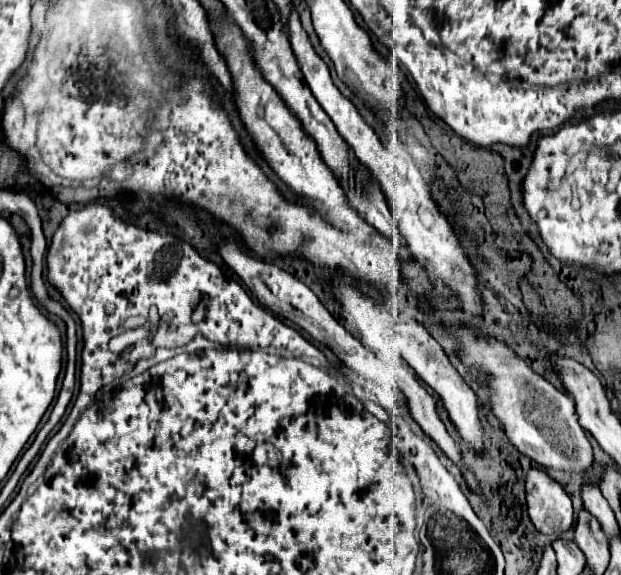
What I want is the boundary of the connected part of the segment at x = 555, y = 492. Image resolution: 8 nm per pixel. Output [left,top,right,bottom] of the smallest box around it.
[526,468,574,534]

